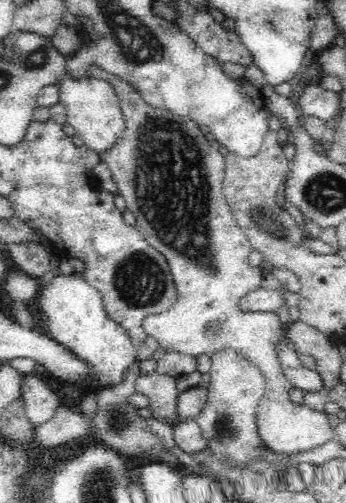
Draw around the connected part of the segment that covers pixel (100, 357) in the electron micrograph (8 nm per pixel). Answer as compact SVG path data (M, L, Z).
M57 273L47 285L43 285L37 303L43 311L45 321L49 321L49 335L59 345L81 357L85 363L93 365L93 373L97 373L95 391L99 391L101 387L119 385L129 367L137 363L137 351L127 331L123 329L123 325L107 317L103 295L95 287L91 287L83 277Z

